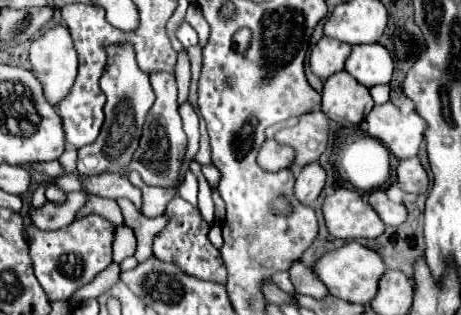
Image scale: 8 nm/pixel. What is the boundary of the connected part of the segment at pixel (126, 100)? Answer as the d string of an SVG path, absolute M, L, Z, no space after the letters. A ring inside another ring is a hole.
M109 46L109 60L105 74L101 76L101 90L107 96L105 104L105 124L101 128L101 134L93 144L87 144L79 148L77 156L77 170L81 174L103 174L113 172L119 176L127 176L127 166L133 160L133 154L139 146L141 128L145 124L145 118L149 114L149 108L153 106L155 94L149 84L149 76L139 70L135 62L135 52L129 46Z

